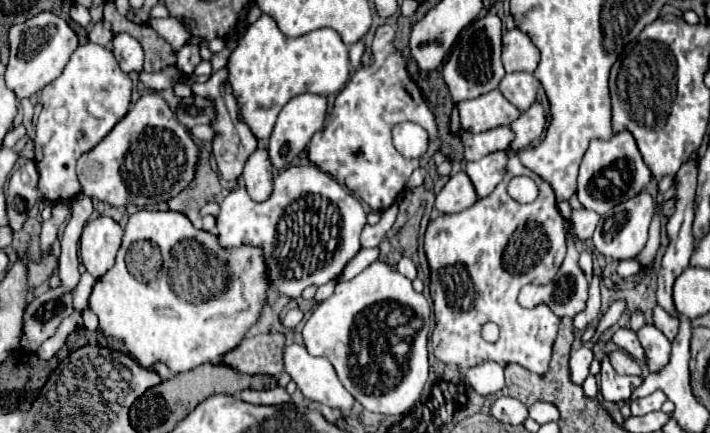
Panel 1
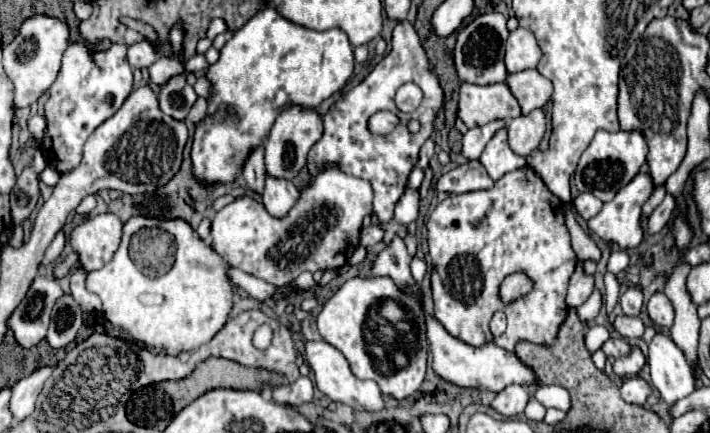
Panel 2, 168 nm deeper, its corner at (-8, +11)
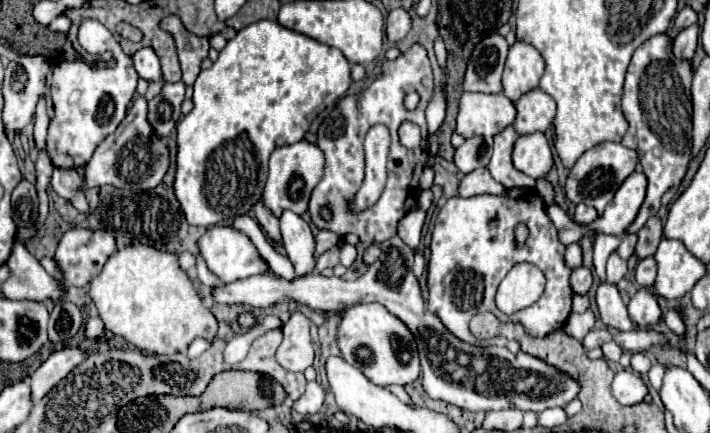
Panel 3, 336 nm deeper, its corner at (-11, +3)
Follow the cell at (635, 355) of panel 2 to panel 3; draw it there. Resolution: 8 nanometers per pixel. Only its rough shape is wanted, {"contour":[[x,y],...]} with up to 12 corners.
{"contour":[[642,352],[632,354],[632,370],[646,376],[652,362]]}

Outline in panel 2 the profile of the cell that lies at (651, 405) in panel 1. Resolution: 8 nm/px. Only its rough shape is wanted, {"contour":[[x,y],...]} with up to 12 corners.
{"contour":[[639,376],[623,380],[621,398],[643,406],[653,392]]}

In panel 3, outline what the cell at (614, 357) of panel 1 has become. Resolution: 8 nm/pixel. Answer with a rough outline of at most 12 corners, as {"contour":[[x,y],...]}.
{"contour":[[616,342],[602,346],[606,360],[618,362],[622,348]]}

